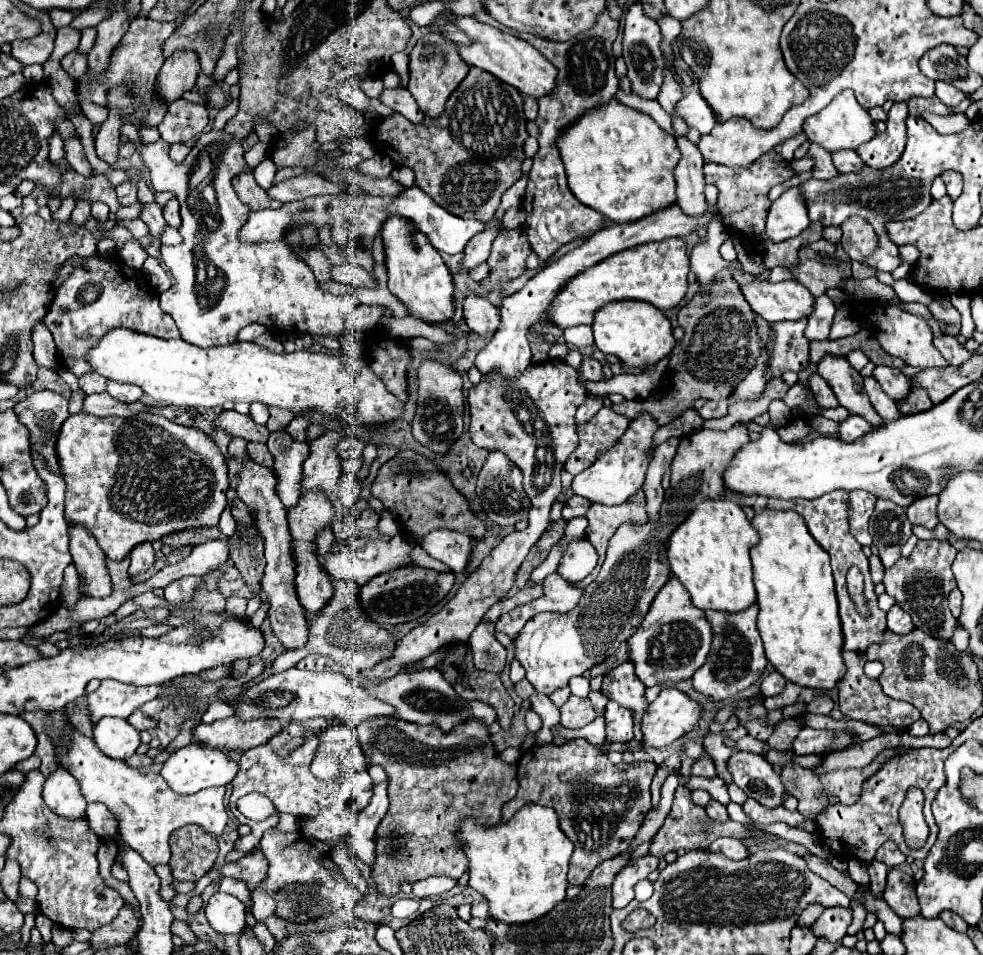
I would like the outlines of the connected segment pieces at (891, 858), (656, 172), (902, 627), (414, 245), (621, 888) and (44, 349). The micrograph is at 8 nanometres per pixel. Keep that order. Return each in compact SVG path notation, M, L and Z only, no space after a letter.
M885 842L885 846L881 846L881 850L877 850L875 860L887 864L889 868L895 868L895 866L905 862L905 856L901 854L901 850L897 848L895 842Z
M617 98L587 110L577 122L563 128L557 148L575 198L617 224L633 222L675 202L673 170L679 162L675 138L649 114L629 108Z
M897 604L887 612L887 628L895 634L907 634L913 630L913 622L911 616L907 612L903 612Z
M389 216L381 224L381 238L385 248L385 266L389 274L389 290L407 306L411 316L425 322L443 322L453 316L453 278L441 254L433 248L429 238L419 232L409 220Z
M647 854L645 858L635 860L633 864L625 866L613 882L613 908L625 908L633 900L633 886L647 878L651 870L655 870L659 864L659 858L653 858Z
M39 320L33 328L33 358L37 360L39 366L47 366L57 370L57 366L53 366L53 354L55 354L55 340L47 328L47 324L43 320Z

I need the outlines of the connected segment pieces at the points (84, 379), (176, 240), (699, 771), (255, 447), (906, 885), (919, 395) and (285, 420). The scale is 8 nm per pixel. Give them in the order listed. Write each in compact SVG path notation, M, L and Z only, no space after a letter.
M89 372L89 374L83 374L79 376L79 388L85 392L85 394L93 394L93 392L105 392L105 378L99 376L97 372Z
M167 225L163 231L160 241L166 245L179 245L182 242L182 237L177 229L174 229L170 225Z
M703 756L695 762L693 766L693 776L715 776L715 766L713 766L713 760L709 756Z
M249 442L249 444L247 444L247 452L249 452L249 456L251 456L251 460L253 460L253 462L263 464L263 466L267 466L267 468L271 468L271 466L273 466L273 456L269 454L269 450L267 450L267 446L265 446L265 444Z
M889 870L883 900L901 918L909 918L913 914L919 914L919 902L917 902L917 894L915 894L915 880L909 874L901 872L901 870Z
M911 386L909 394L899 402L897 400L897 408L901 414L915 414L921 410L929 410L933 406L927 390L923 390L921 386Z
M269 408L271 416L267 422L267 430L269 432L277 432L277 430L285 430L285 426L293 420L293 412L291 410L281 410L281 408Z

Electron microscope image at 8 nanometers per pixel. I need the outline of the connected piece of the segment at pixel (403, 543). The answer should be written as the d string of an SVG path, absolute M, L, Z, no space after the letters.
M397 536L391 540L373 540L373 538L353 538L349 542L337 542L335 550L331 550L331 554L319 558L321 566L325 566L327 574L331 574L331 578L343 578L349 582L357 582L357 586L363 586L365 582L369 582L373 576L387 572L387 570L395 570L403 564L413 564L409 558L409 550L411 550L411 540L405 536Z

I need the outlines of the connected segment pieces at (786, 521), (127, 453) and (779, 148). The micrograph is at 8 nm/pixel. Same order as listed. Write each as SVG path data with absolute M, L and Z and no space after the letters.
M763 508L761 512L755 512L751 526L759 532L759 542L751 548L751 560L759 602L757 626L763 638L767 660L777 672L799 686L833 690L845 672L845 664L841 658L841 620L837 618L837 598L829 554L825 554L825 550L821 550L821 546L809 538L803 518L793 510Z
M79 412L63 422L55 450L61 474L67 482L67 524L85 528L93 534L101 550L111 560L123 560L133 546L153 542L175 530L215 526L227 506L227 464L211 438L205 438L199 430L179 426L151 412L139 412L129 418L93 418L91 414Z
M801 132L797 138L789 138L789 140L781 142L781 144L777 144L777 146L775 146L775 152L777 152L779 156L783 156L785 160L793 160L793 152L795 152L795 148L797 148L801 142L805 142L805 134L803 134L803 132Z

